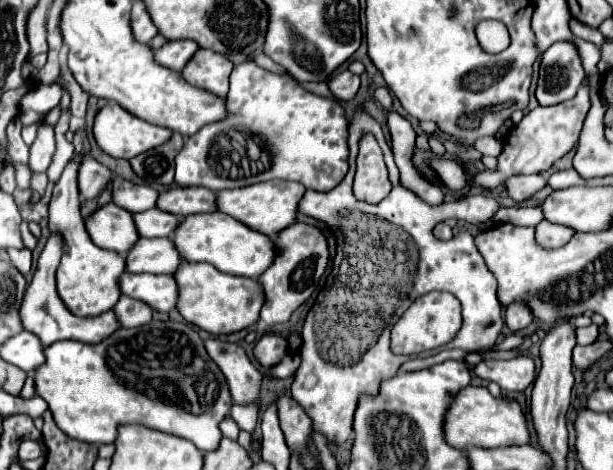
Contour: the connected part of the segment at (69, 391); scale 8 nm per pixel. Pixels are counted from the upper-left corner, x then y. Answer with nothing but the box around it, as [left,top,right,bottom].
[33,320,231,450]

